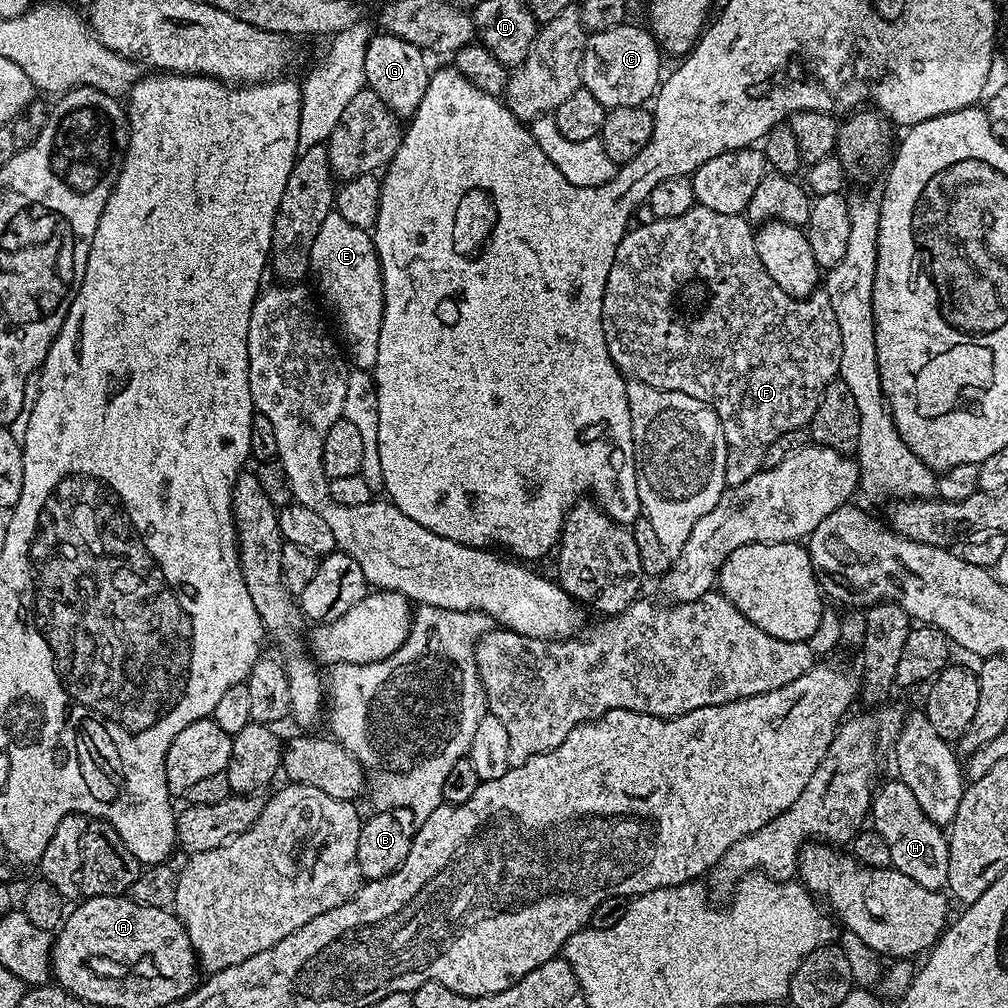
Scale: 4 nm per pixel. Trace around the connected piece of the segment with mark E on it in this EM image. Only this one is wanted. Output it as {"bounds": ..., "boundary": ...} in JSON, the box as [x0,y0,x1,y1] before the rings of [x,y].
{"bounds":[310,210,384,369],"boundary":[[[334,210],[318,229],[318,238],[314,238],[314,246],[310,250],[310,262],[311,275],[316,275],[316,284],[329,310],[336,315],[336,324],[340,327],[339,339],[351,367],[375,369],[378,362],[378,334],[382,330],[384,313],[384,287],[371,235],[365,229],[346,222],[346,218]]]}

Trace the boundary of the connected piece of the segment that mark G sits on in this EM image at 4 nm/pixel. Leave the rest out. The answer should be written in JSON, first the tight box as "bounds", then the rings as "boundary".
{"bounds":[366,34,430,118],"boundary":[[[389,34],[373,35],[370,46],[366,46],[366,85],[382,98],[382,102],[398,118],[410,118],[418,110],[426,94],[430,67],[424,61],[426,52],[400,37]]]}

